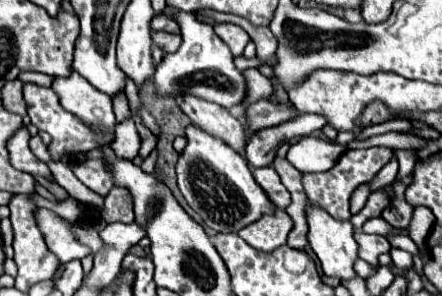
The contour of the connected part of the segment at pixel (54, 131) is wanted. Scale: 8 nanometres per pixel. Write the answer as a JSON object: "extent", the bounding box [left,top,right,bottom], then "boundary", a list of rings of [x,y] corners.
{"extent":[23,82,97,160],"boundary":[[[25,82],[23,84],[23,96],[25,96],[25,102],[27,102],[27,112],[29,112],[31,124],[35,124],[39,130],[43,130],[51,136],[51,144],[47,146],[47,150],[49,150],[49,156],[53,160],[61,160],[63,156],[77,154],[77,152],[89,152],[97,146],[95,134],[79,118],[75,118],[71,112],[67,112],[59,104],[59,98],[51,88],[39,86],[39,84],[33,84],[33,82]]]}

